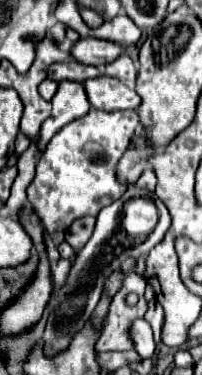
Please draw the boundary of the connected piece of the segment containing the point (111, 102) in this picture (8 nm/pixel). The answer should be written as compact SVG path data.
M107 75L87 79L85 81L89 103L101 111L123 111L123 109L137 109L141 103L135 89L127 87L119 79L111 79Z

